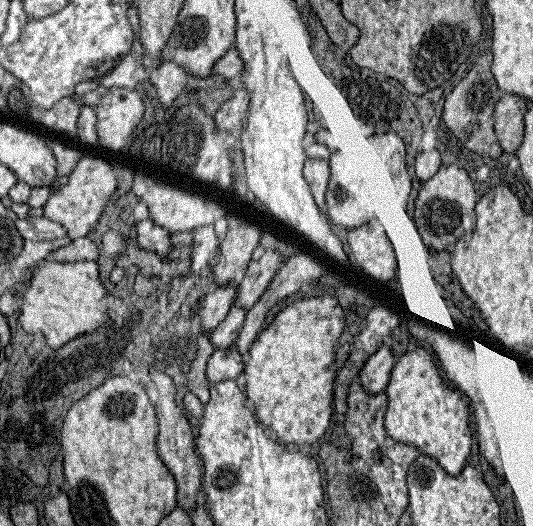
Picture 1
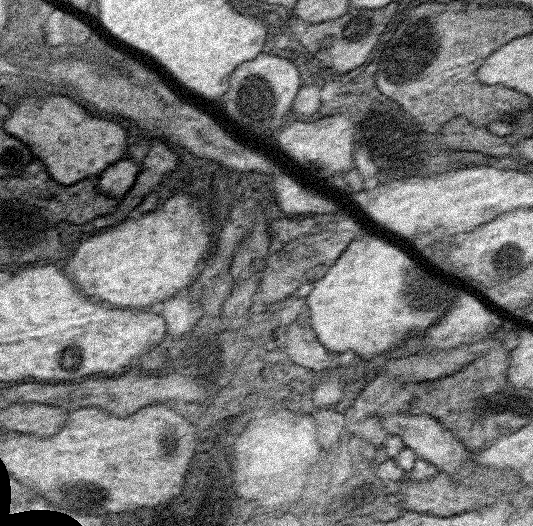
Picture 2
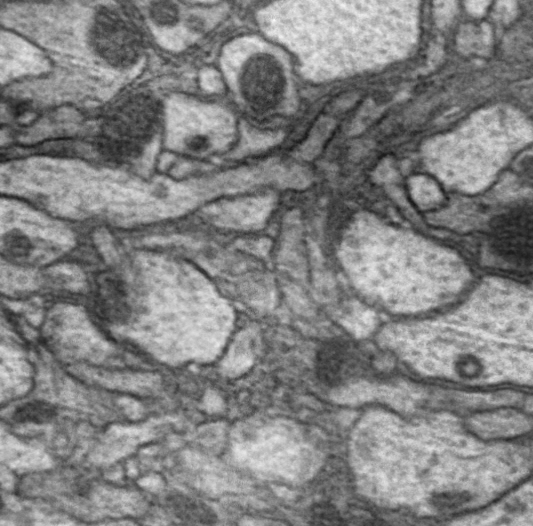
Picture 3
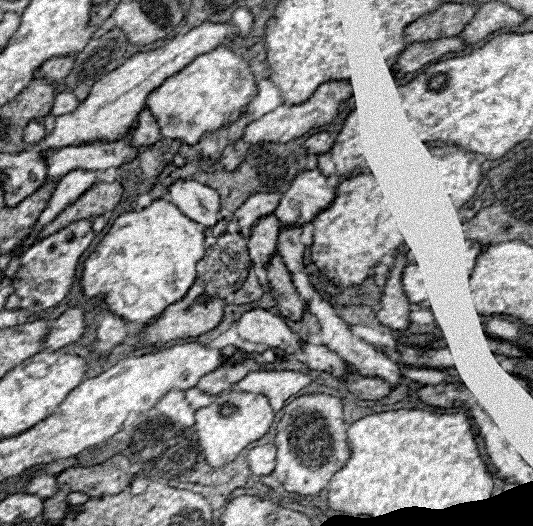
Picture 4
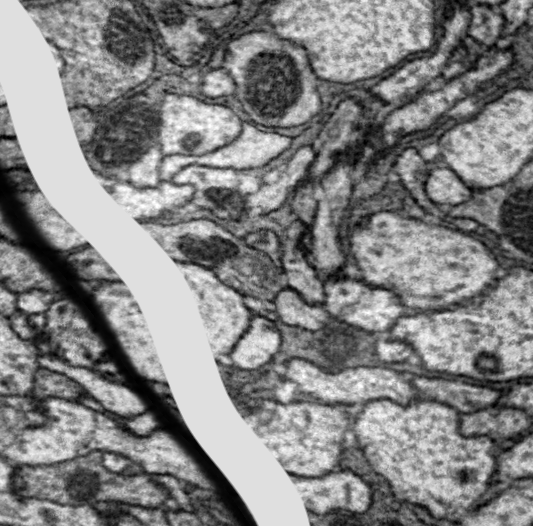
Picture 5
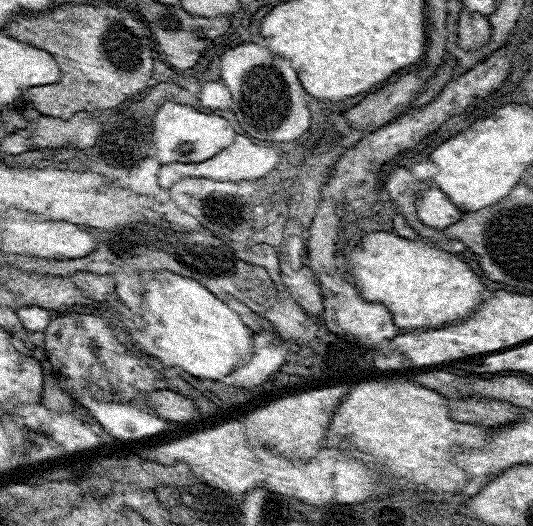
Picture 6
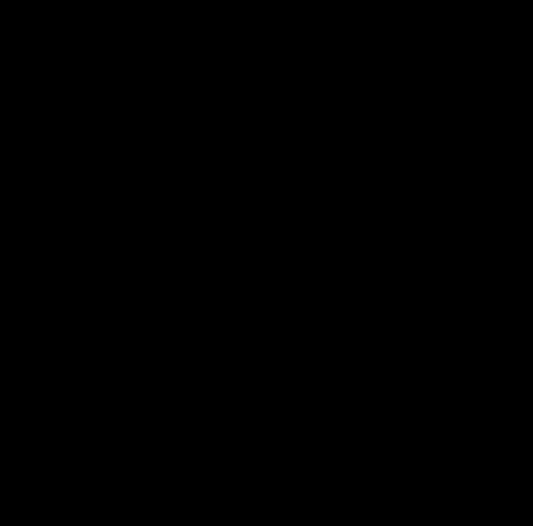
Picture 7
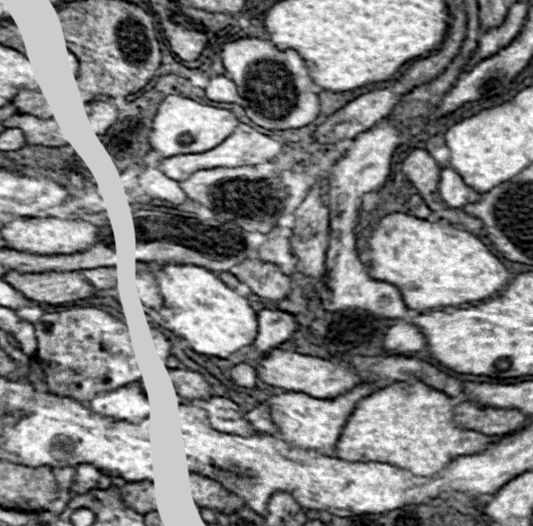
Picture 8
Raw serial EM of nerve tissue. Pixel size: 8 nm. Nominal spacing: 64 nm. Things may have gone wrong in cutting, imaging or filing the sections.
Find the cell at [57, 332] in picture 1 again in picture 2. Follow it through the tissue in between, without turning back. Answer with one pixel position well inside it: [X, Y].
[271, 457]

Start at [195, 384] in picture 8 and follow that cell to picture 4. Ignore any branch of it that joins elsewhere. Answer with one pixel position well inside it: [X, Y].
[103, 195]

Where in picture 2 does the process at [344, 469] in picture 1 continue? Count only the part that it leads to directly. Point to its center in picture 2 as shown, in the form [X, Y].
[12, 220]

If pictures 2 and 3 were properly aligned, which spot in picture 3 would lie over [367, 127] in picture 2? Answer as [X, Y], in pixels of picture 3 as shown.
[152, 108]

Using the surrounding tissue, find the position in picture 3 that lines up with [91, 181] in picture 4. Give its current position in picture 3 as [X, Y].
[147, 403]

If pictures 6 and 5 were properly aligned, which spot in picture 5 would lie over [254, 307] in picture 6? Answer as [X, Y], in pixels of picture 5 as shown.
[257, 290]

